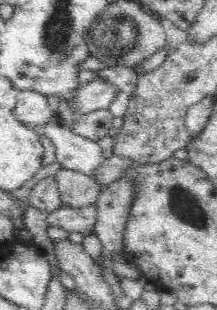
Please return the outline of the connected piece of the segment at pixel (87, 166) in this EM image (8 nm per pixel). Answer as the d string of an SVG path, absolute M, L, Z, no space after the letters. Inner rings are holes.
M58 116L44 121L44 123L38 123L32 128L40 136L46 137L55 151L55 159L58 160L62 167L77 169L86 175L91 175L92 168L104 160L102 156L102 149L94 141L85 139L84 137L76 135L68 127L65 127Z

